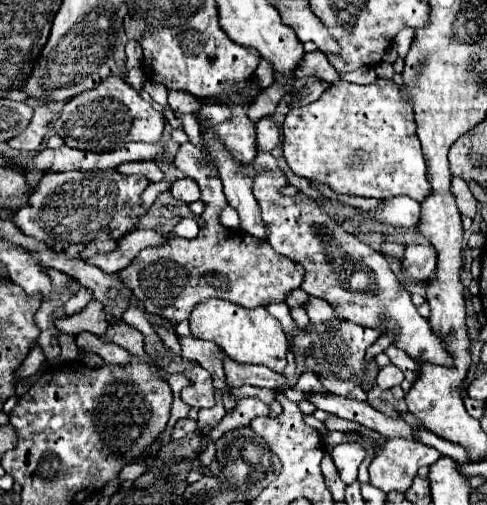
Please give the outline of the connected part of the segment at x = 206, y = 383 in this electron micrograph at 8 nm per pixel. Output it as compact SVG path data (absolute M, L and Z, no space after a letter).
M200 365L184 371L194 384L188 386L181 391L181 399L184 403L188 403L190 407L202 409L202 407L214 407L214 385L212 385L212 377L206 369L202 369Z

